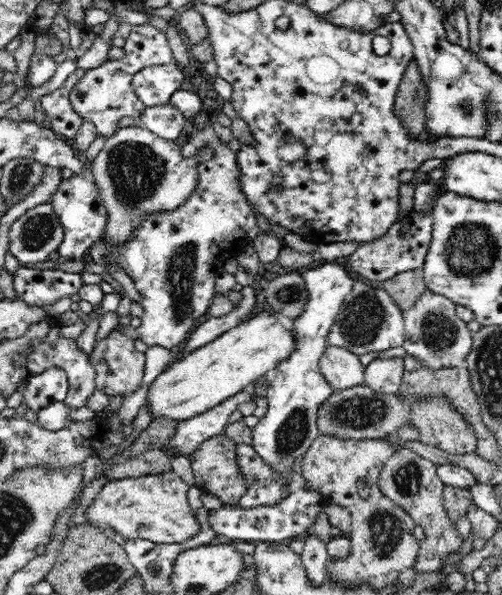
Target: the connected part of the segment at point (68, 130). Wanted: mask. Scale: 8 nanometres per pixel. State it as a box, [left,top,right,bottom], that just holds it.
[40,69,87,141]

